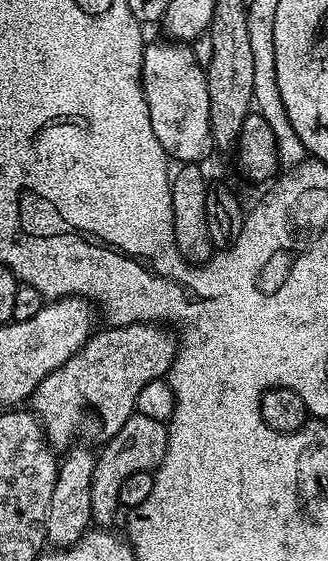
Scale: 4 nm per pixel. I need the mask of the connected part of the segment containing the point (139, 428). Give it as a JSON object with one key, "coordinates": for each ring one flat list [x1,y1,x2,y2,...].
{"coordinates":[[138,413,129,417,121,429,109,442,102,444,101,450,95,457,93,469,93,509,91,518,94,526,99,529,107,529,112,526,115,514,121,511,119,494,121,485,127,477,133,477,133,473,142,471,154,472,159,463,165,457,167,448,167,423,153,421,153,417,145,417]]}

